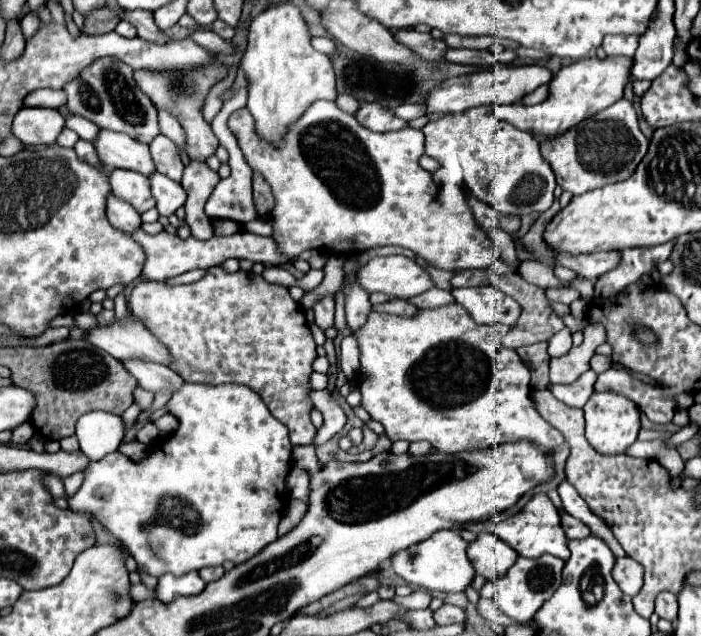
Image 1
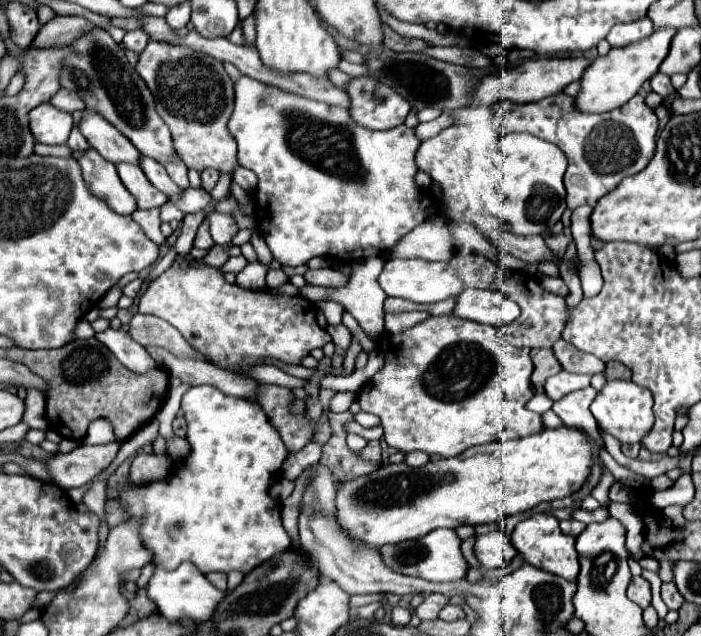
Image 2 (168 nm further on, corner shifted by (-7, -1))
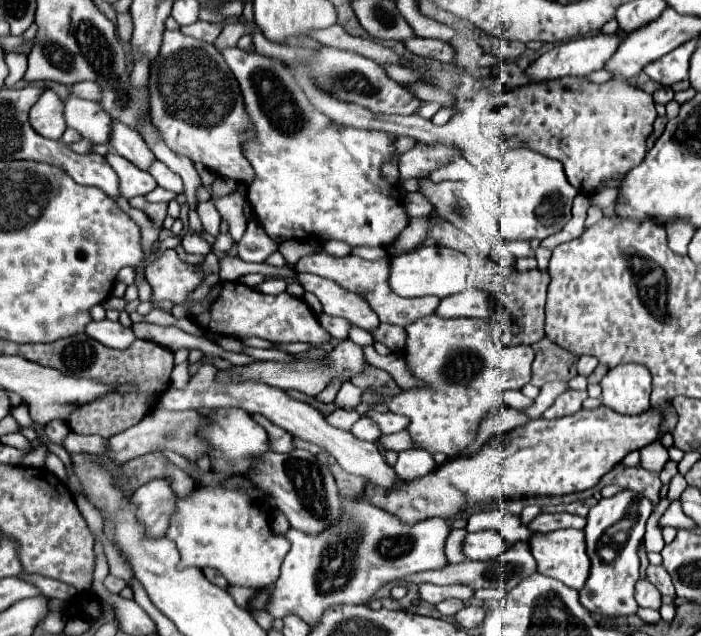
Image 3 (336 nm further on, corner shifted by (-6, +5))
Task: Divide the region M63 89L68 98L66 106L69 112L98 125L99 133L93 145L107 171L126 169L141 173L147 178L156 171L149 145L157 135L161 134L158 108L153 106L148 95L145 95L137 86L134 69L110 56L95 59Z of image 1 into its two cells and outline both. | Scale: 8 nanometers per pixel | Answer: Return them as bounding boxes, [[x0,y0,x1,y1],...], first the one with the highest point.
[[63,56,161,146],[93,128,156,177]]

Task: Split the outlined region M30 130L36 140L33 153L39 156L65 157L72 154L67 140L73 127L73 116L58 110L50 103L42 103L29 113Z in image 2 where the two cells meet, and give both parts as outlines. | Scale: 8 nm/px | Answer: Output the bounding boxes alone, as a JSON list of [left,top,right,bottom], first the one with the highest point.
[[29,103,73,145],[33,142,72,157]]

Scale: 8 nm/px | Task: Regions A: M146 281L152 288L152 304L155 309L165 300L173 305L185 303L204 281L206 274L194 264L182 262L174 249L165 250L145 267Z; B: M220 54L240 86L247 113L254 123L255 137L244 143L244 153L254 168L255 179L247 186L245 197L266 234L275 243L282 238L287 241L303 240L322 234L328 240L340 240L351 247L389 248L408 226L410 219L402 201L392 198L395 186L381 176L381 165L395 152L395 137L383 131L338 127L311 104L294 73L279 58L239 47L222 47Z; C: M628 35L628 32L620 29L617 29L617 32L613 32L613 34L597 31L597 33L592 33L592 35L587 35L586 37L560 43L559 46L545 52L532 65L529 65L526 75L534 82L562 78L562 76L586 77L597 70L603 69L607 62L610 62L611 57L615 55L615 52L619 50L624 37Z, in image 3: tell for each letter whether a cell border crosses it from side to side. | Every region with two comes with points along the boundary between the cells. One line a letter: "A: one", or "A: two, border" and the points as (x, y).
A: one
B: one
C: one

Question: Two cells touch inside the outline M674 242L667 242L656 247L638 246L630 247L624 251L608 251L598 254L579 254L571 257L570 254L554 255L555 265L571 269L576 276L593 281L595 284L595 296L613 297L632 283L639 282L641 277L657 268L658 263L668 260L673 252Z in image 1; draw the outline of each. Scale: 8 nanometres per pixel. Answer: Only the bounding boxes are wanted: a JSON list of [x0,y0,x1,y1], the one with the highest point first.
[[594,242,674,297],[554,251,621,282]]

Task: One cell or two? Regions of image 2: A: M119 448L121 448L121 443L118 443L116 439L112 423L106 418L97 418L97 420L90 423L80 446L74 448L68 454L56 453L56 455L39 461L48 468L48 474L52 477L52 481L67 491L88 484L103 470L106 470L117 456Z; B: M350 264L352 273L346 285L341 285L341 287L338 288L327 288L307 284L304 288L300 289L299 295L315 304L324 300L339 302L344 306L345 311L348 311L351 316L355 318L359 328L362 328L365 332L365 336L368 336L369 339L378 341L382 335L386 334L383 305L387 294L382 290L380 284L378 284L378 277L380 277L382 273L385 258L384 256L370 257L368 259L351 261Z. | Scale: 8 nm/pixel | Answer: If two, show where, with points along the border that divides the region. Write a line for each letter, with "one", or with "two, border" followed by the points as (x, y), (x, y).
A: two, border (116, 441), (98, 445), (82, 443)
B: one

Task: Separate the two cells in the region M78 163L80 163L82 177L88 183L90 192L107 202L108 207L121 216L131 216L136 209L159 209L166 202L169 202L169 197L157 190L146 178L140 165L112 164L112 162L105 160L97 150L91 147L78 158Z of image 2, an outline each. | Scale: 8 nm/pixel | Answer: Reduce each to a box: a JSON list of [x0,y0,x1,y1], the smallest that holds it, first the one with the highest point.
[[78,147,138,216],[115,163,169,209]]

